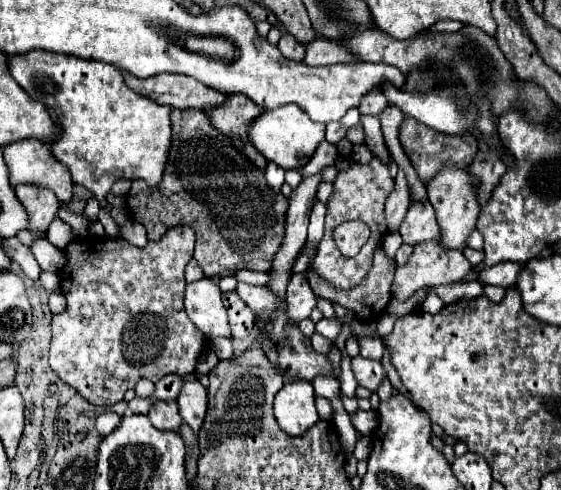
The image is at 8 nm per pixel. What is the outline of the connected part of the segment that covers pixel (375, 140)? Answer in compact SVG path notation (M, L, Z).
M361 117L361 125L365 127L365 135L367 135L367 147L371 149L371 153L381 159L381 163L389 165L389 149L383 141L383 133L381 133L381 125L377 117Z

